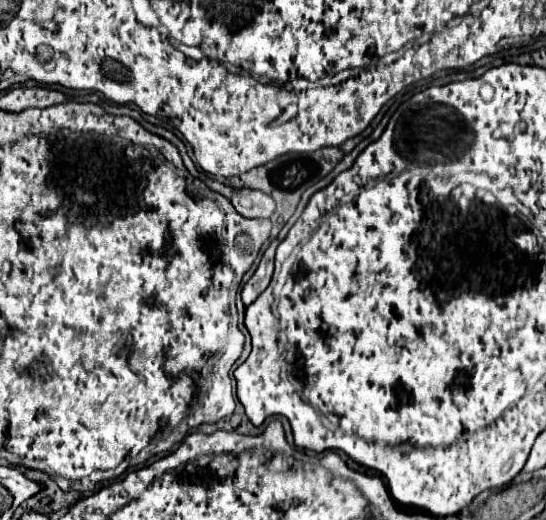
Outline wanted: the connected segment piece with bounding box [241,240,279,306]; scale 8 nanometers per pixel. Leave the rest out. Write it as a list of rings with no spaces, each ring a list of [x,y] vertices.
[[[273,240],[273,242],[269,244],[269,248],[265,250],[265,254],[263,254],[263,258],[261,258],[255,274],[253,274],[251,280],[245,284],[245,288],[243,288],[243,292],[241,292],[245,306],[249,306],[251,302],[255,302],[255,298],[269,286],[271,276],[273,276],[273,262],[275,262],[275,248],[277,248],[277,244],[279,244],[277,240]]]

